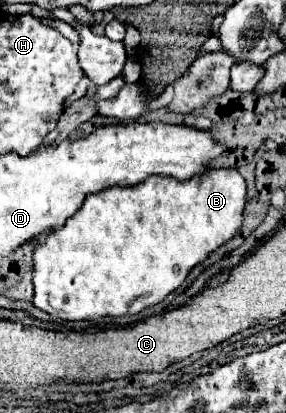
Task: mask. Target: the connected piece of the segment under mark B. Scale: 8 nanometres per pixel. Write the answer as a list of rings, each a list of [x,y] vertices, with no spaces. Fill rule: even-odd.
[[[210,170],[206,172],[202,178],[192,178],[192,180],[184,180],[178,182],[174,178],[164,178],[164,176],[150,176],[146,182],[138,184],[138,186],[130,186],[130,188],[120,188],[120,186],[112,186],[106,190],[100,190],[96,194],[86,196],[82,208],[70,216],[70,220],[66,220],[66,224],[54,232],[48,234],[44,244],[38,244],[34,250],[34,306],[48,312],[50,316],[58,318],[58,320],[66,320],[66,322],[76,322],[76,320],[96,320],[102,316],[126,316],[126,314],[138,314],[140,310],[154,306],[158,302],[162,302],[170,292],[178,290],[180,284],[186,280],[186,276],[190,274],[190,270],[204,262],[214,250],[218,250],[222,244],[226,244],[228,240],[232,240],[240,226],[242,226],[242,214],[244,214],[244,206],[246,206],[246,182],[244,178],[238,174],[238,170]]]

